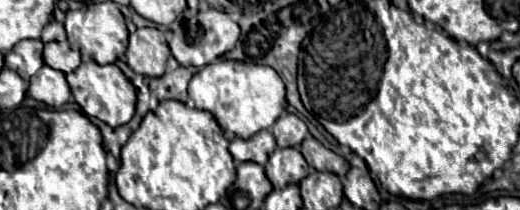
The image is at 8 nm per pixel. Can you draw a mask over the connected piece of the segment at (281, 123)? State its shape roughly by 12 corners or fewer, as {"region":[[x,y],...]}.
{"region":[[295,114],[281,116],[273,134],[279,148],[299,148],[307,126]]}

